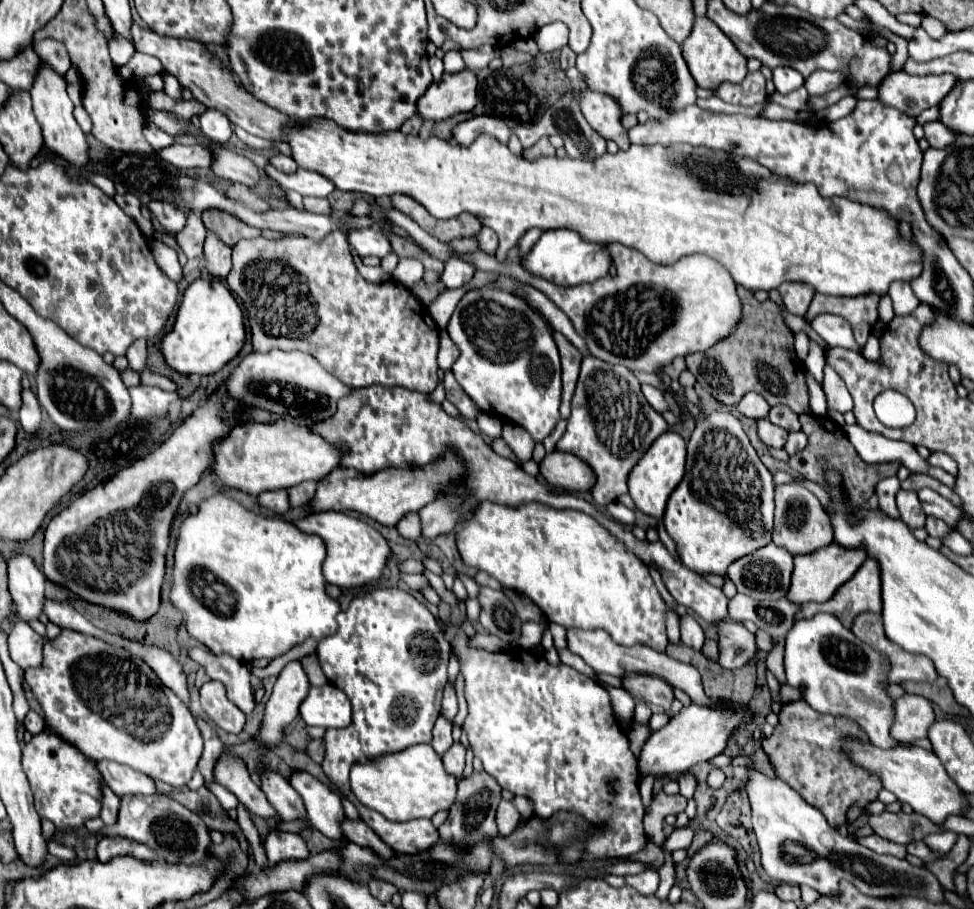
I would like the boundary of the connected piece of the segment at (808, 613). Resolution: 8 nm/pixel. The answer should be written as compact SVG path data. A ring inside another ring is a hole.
M868 557L862 567L856 571L856 575L852 579L848 579L828 601L824 603L804 603L800 613L796 615L798 619L812 619L816 613L830 613L834 615L844 627L850 627L852 621L860 615L860 613L880 613L882 611L882 581L880 581L880 565L874 557Z

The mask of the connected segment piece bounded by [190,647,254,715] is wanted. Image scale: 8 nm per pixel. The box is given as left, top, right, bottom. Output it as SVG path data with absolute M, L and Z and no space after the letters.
M200 647L190 649L190 659L196 661L198 665L202 665L202 669L206 671L206 675L210 679L224 683L224 687L228 691L228 699L242 713L246 713L246 715L252 713L254 697L252 697L252 687L250 687L250 671L244 661L234 659L228 653L212 655Z

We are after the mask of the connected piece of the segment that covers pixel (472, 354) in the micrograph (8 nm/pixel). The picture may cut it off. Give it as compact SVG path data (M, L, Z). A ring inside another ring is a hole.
M474 289L464 295L464 299L458 303L448 333L452 341L460 349L460 357L452 367L452 373L460 387L470 395L470 399L486 413L504 415L512 423L524 427L536 443L540 443L544 437L552 433L556 423L560 421L560 357L556 343L552 339L552 333L548 333L546 321L542 317L536 317L532 309L524 309L516 297L508 291L500 289Z

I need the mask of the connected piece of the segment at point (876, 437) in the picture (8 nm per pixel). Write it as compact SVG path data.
M844 425L844 431L846 431L850 443L854 445L854 449L858 451L858 455L862 457L862 461L866 461L866 463L892 463L892 461L896 461L896 463L904 465L910 473L930 475L948 487L952 487L952 481L956 481L944 469L928 465L916 453L916 449L904 441L886 439L880 433L870 433L870 431L862 429L860 425L850 425L850 427Z

